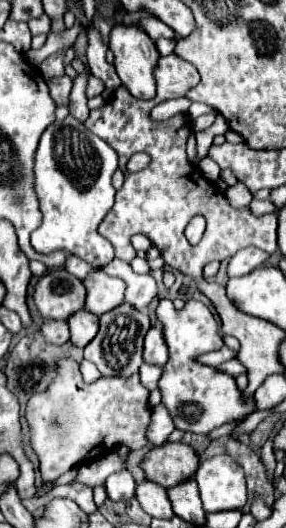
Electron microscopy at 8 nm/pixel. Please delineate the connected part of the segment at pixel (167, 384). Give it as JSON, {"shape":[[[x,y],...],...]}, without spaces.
{"shape":[[[161,299],[157,305],[157,319],[163,325],[165,341],[169,345],[169,361],[159,381],[159,389],[177,429],[209,435],[213,429],[231,421],[239,421],[241,417],[255,411],[253,399],[245,399],[245,403],[241,403],[241,391],[235,385],[235,377],[219,373],[213,367],[207,367],[195,359],[201,353],[223,347],[219,321],[203,303],[189,299],[185,307],[177,311],[171,299]]]}

